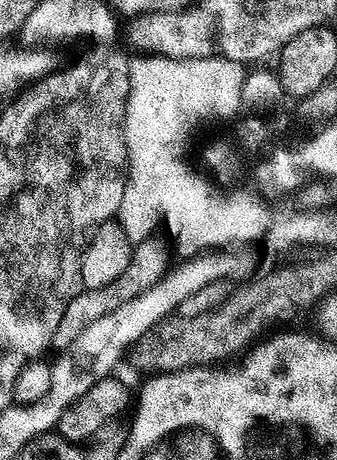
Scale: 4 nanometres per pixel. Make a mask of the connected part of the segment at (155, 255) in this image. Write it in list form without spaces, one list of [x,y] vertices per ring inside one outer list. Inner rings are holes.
[[[156,239],[141,240],[133,247],[130,264],[126,266],[126,270],[122,270],[122,274],[118,274],[118,278],[114,278],[114,282],[110,282],[108,286],[84,288],[72,299],[70,306],[66,306],[66,314],[62,314],[62,322],[58,322],[58,330],[54,330],[53,349],[62,350],[70,346],[70,342],[74,342],[74,338],[78,338],[78,334],[82,334],[82,330],[90,326],[90,322],[98,322],[98,318],[106,318],[106,314],[118,310],[122,302],[136,298],[142,290],[148,290],[164,277],[170,267],[168,248],[162,241]]]

